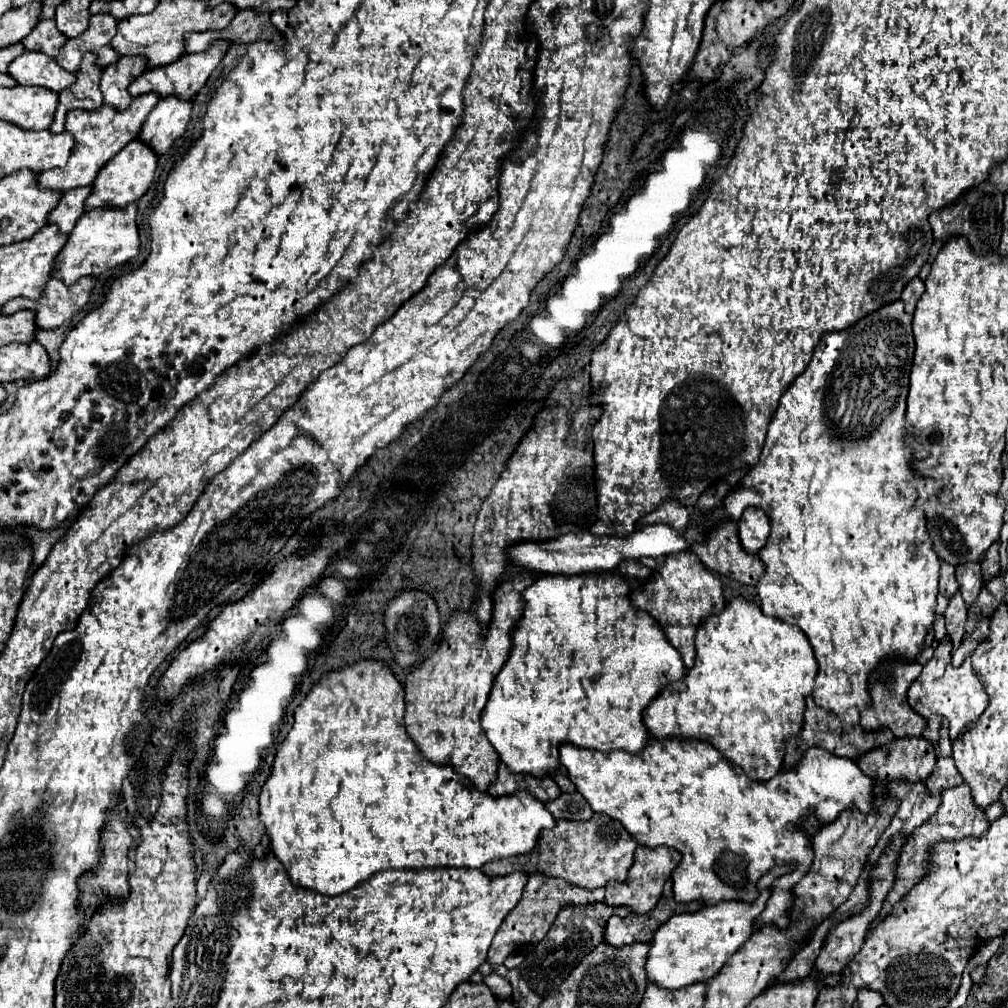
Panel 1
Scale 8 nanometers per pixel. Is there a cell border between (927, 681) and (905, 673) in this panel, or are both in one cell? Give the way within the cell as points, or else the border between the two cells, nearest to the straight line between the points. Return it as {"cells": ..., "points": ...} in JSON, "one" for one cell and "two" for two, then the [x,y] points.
{"cells":"two","points":[[923,665],[922,673],[918,676],[917,680],[914,680],[914,683],[908,690],[907,699],[908,704],[910,704]]}

